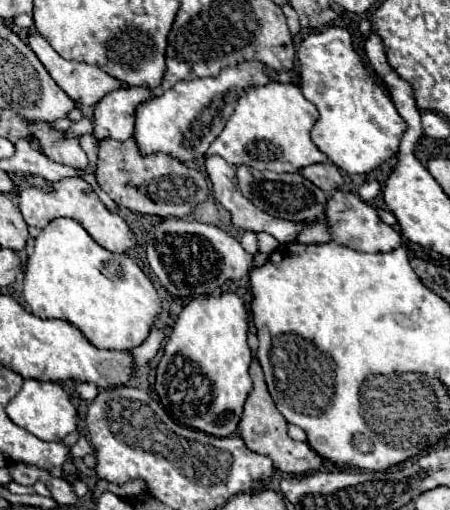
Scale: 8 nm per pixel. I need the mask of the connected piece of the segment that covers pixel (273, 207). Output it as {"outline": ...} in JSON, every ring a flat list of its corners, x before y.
{"outline":[[247,165,237,167,237,181,245,197,249,197,255,205,259,205,263,211,275,217,293,219,293,221,305,221,313,219,313,225,309,225,305,231,299,233,299,243,329,243,331,237,325,227,323,207,327,201,327,195,315,187,311,181,307,181,301,173,273,173,273,171,253,171]]}

